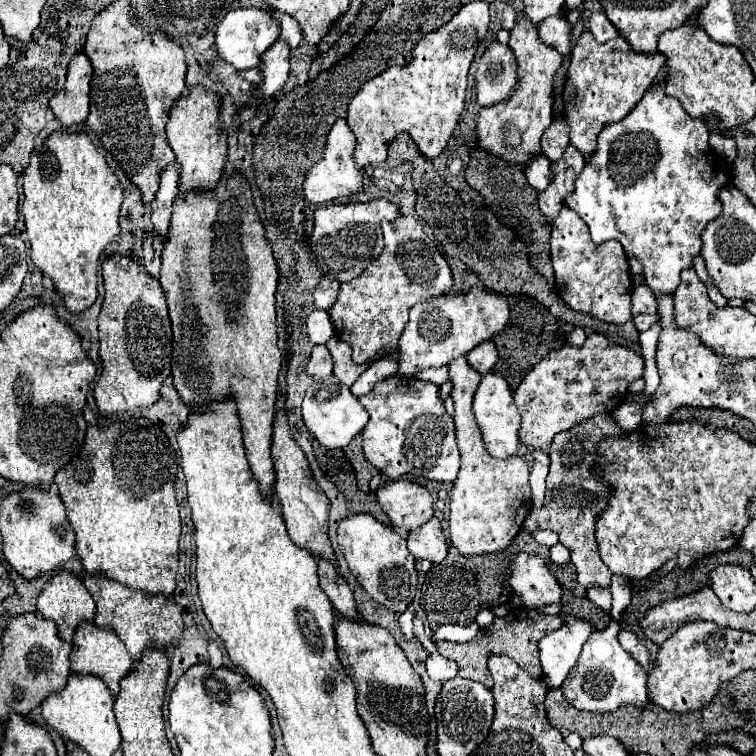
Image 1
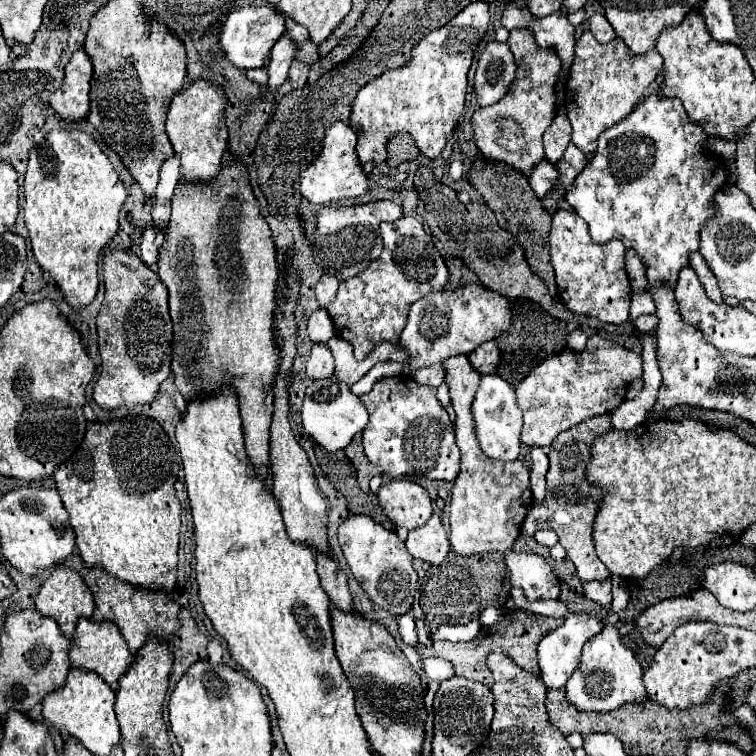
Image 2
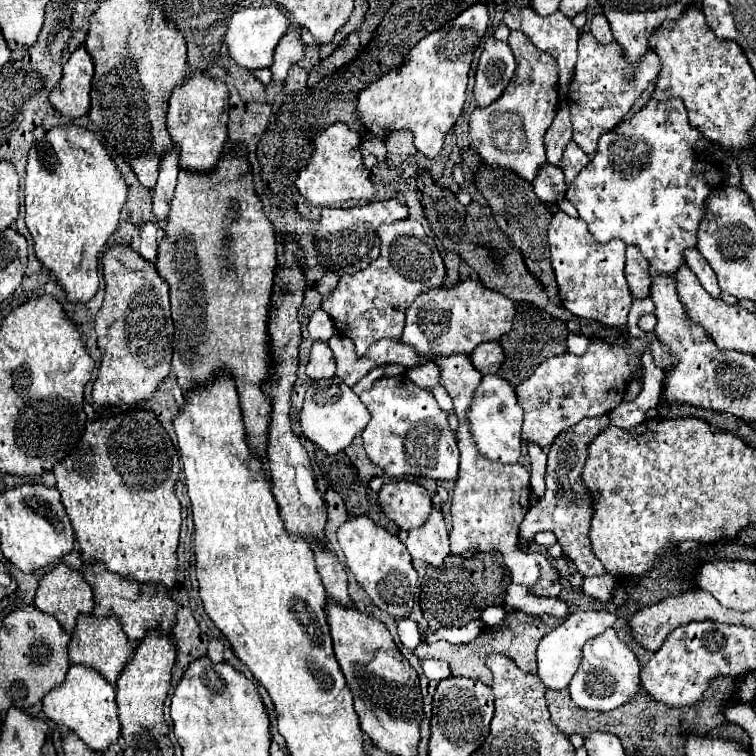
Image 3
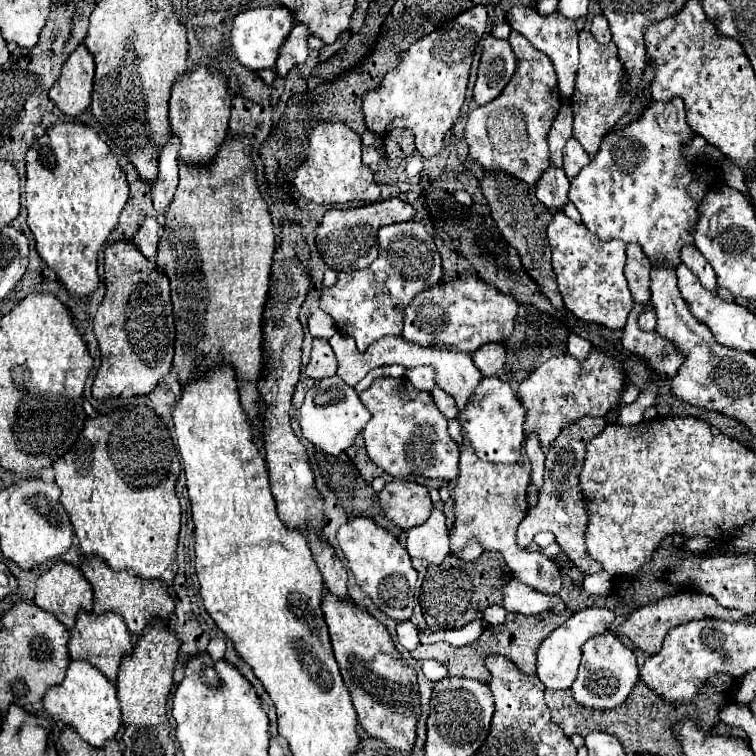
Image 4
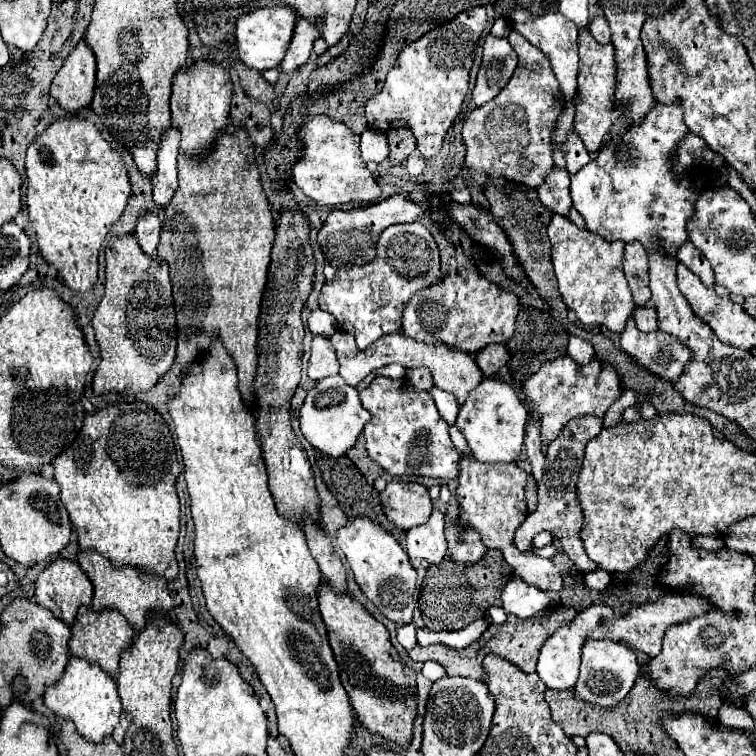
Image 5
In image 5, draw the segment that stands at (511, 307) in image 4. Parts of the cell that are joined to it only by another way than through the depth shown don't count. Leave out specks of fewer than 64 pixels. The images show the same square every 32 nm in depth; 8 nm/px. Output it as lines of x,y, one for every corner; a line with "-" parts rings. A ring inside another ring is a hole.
460,268
460,270
450,270
446,274
446,278
442,278
440,282
422,288
420,292
416,292
412,296
412,300
408,302
408,306
404,308
404,318
402,318
402,334
420,342
442,342
448,346
454,346
462,352
470,352
476,354
480,352
480,348
500,342
506,344
512,334
514,334
514,316
518,316
518,296
514,296
514,292
508,292
504,288
500,288
498,284
492,284
490,280
486,280
484,276
480,276
478,268

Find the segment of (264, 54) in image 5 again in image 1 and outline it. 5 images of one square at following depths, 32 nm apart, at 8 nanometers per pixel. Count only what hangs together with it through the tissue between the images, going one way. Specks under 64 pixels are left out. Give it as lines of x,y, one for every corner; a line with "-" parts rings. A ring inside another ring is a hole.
240,8
228,12
226,18
218,24
216,46
226,62
230,62
238,70
248,70
260,66
260,56
278,40
278,36
280,36
280,22
272,16
272,10

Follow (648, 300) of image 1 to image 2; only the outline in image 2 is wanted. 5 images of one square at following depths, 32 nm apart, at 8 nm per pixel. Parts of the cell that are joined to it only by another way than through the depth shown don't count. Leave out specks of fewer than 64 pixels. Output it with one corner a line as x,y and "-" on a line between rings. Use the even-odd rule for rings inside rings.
646,290
646,292
636,292
632,295
631,307
630,307
630,322
632,322
632,328
634,328
634,336
640,338
642,334
636,330
636,318
644,314
655,314
656,307
652,298
652,294

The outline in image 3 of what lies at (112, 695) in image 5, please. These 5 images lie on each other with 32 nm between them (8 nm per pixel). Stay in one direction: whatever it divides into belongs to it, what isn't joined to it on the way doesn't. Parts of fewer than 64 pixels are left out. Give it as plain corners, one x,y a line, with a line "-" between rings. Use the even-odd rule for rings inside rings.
72,664
62,686
52,688
44,696
42,704
44,714
52,722
56,722
62,730
76,732
94,752
106,752
110,744
118,742
120,720
116,708
116,688
108,684
108,680
104,680
94,668
88,668
86,664

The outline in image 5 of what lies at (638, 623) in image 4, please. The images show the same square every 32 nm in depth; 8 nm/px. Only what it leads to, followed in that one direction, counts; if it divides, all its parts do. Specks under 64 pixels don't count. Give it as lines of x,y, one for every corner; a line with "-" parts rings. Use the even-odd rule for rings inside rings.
664,594
656,602
632,608
628,614
620,616
618,620
608,620
604,624
598,624
598,628
592,634
588,634
586,640
604,638
604,640
614,640
614,642
628,642
636,650
654,658
660,652
660,642
662,642
664,632
672,624
680,624
684,620
690,620
692,616
702,616
704,612
708,612
708,604
704,604
702,598
696,598
690,594

